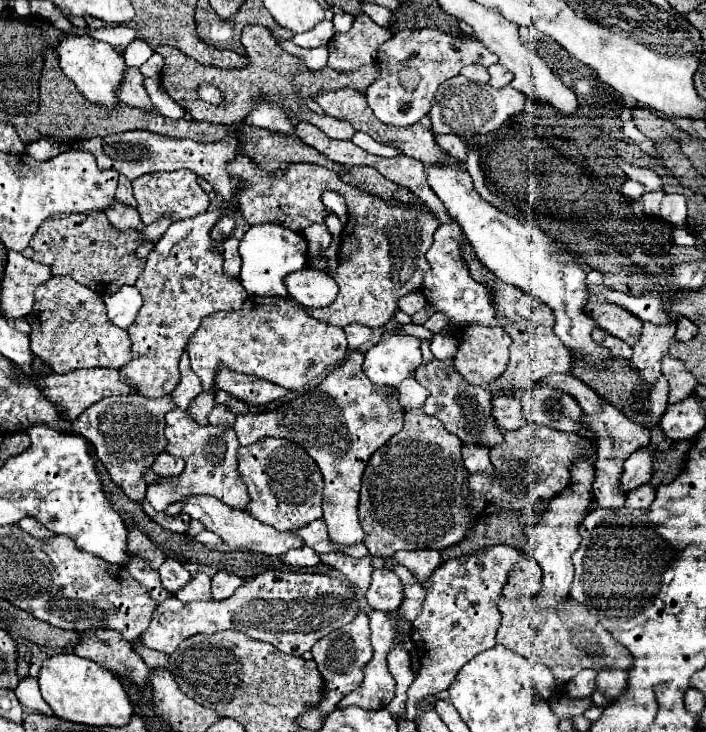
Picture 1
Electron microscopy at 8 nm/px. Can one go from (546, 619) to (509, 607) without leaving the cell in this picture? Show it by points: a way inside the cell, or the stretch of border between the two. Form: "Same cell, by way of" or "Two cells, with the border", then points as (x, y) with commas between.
Same cell, by way of (528, 614)

